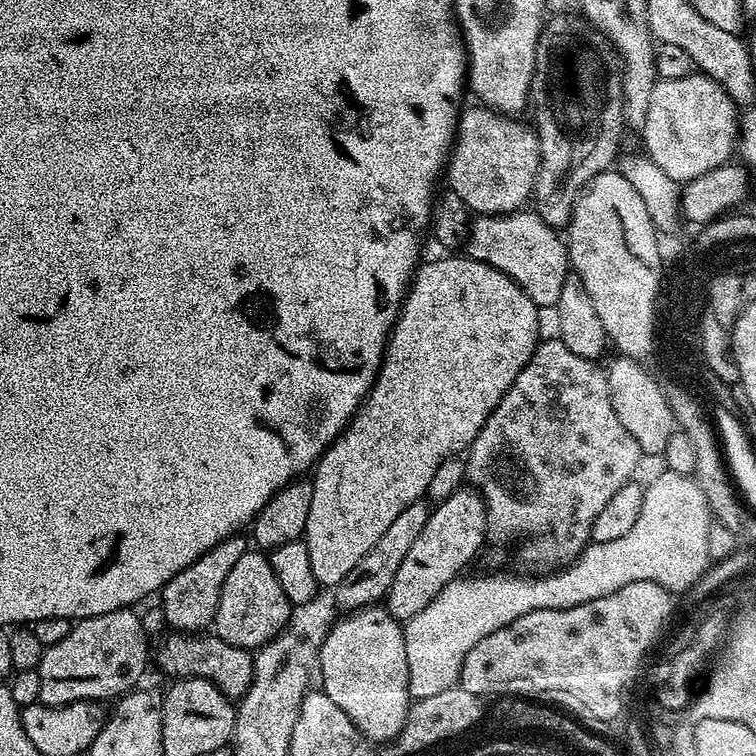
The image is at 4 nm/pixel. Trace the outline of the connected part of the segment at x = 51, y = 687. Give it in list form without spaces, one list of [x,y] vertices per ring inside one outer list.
[[[132,608],[75,621],[62,642],[44,649],[38,669],[42,682],[39,703],[57,708],[79,700],[108,702],[133,691],[143,681],[140,679],[148,668],[148,660],[150,664],[148,641],[150,636],[144,631],[141,613]]]

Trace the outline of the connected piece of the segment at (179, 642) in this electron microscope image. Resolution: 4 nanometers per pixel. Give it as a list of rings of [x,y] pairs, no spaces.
[[[171,634],[160,644],[160,653],[155,653],[154,660],[160,663],[162,671],[168,678],[197,676],[214,682],[226,694],[228,699],[236,702],[250,690],[254,678],[254,656],[247,648],[230,646],[230,642],[215,634]]]

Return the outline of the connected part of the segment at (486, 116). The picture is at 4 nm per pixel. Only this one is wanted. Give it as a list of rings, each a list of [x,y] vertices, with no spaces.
[[[465,107],[456,126],[456,138],[452,142],[446,165],[447,187],[473,213],[482,216],[506,216],[509,212],[521,211],[529,203],[532,187],[536,184],[536,172],[540,168],[540,140],[531,123],[523,124],[520,118],[495,112],[493,108]]]

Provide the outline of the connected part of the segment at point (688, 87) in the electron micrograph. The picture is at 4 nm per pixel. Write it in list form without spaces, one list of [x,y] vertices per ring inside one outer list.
[[[693,74],[669,80],[657,79],[650,106],[646,111],[646,124],[642,133],[643,150],[662,170],[677,182],[687,182],[729,163],[738,148],[738,105],[728,97],[726,90],[703,74]]]

